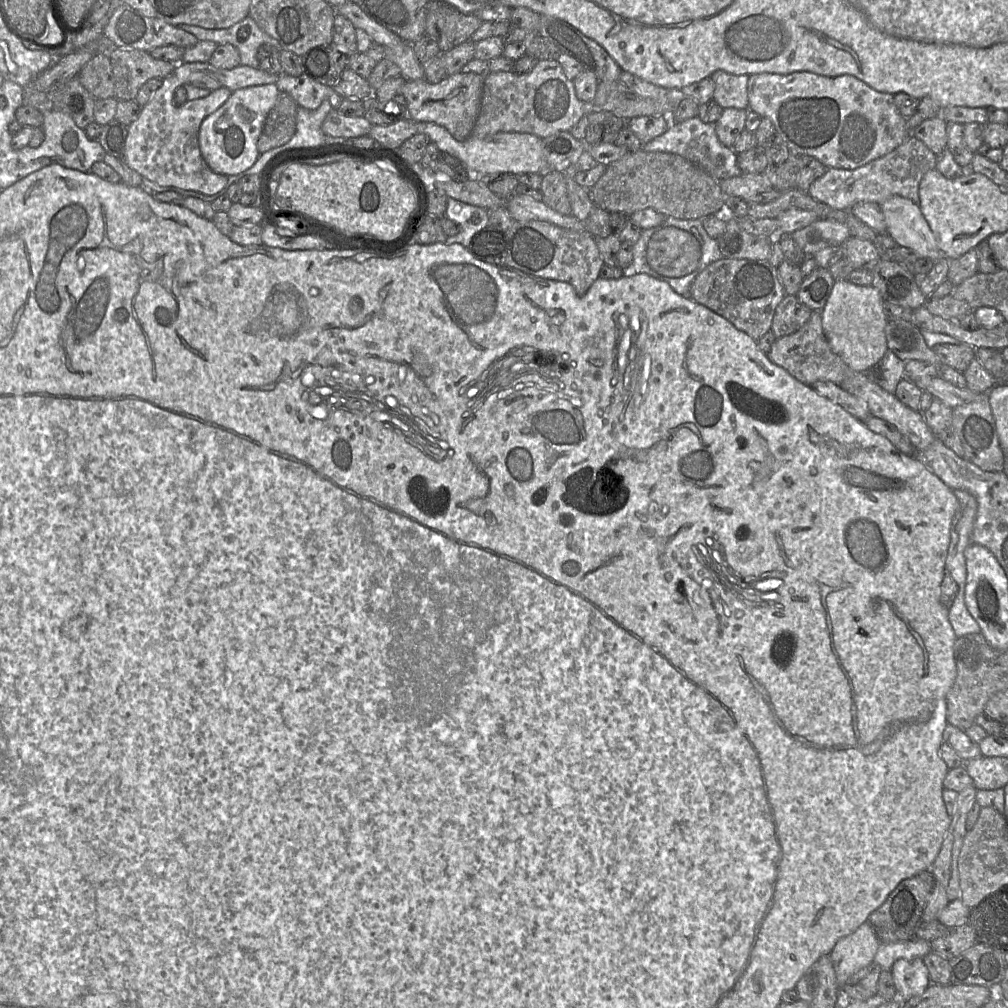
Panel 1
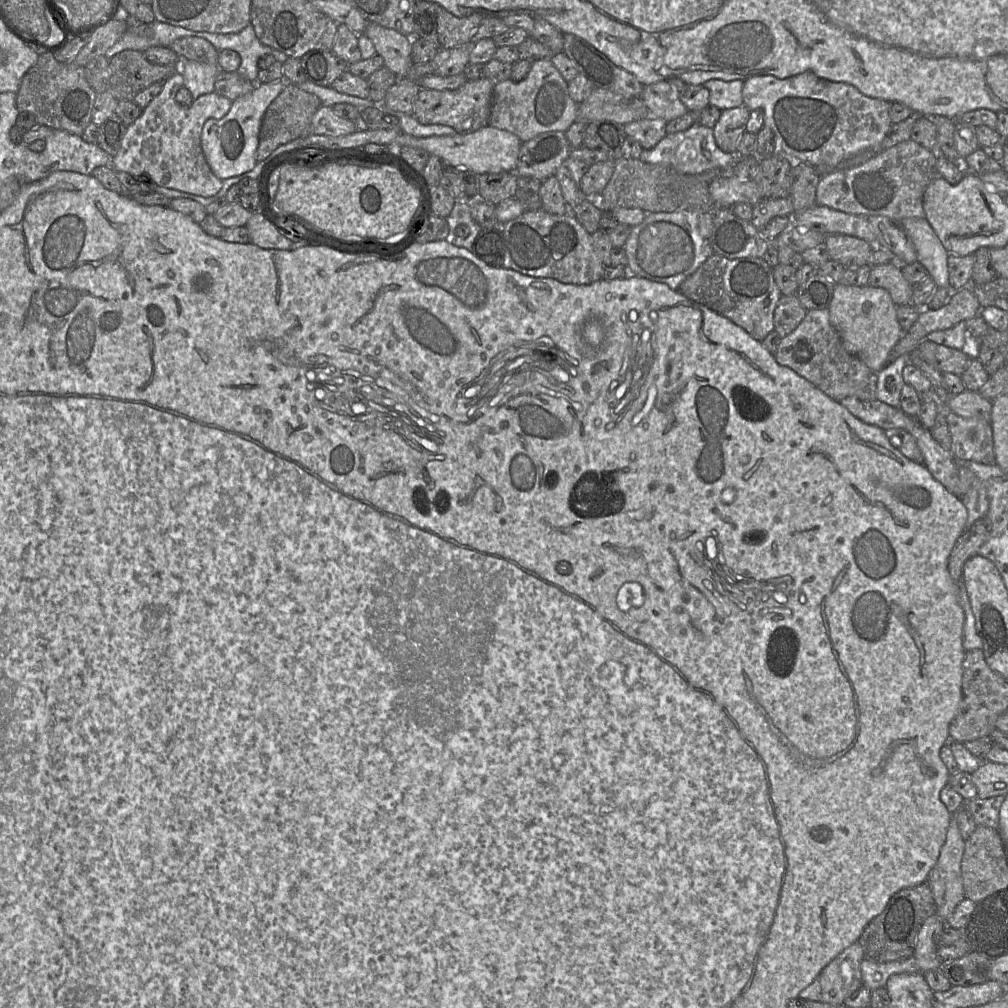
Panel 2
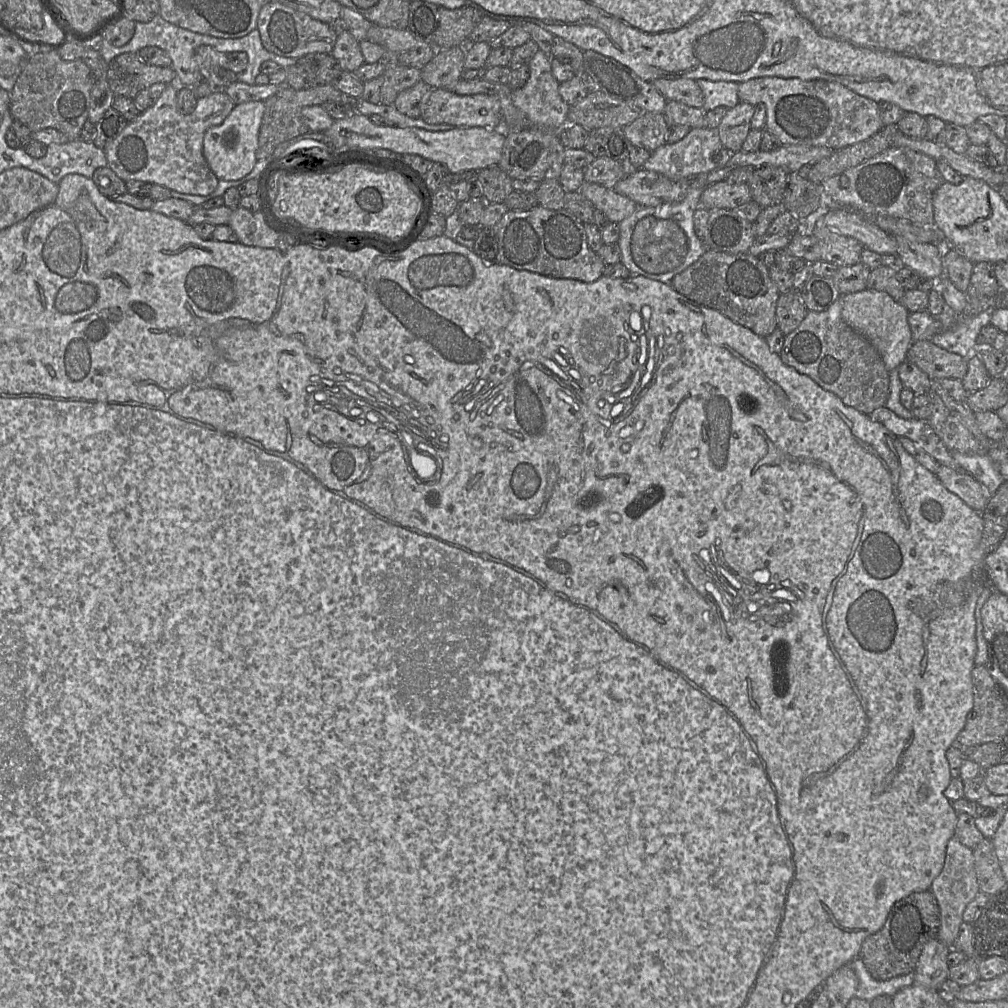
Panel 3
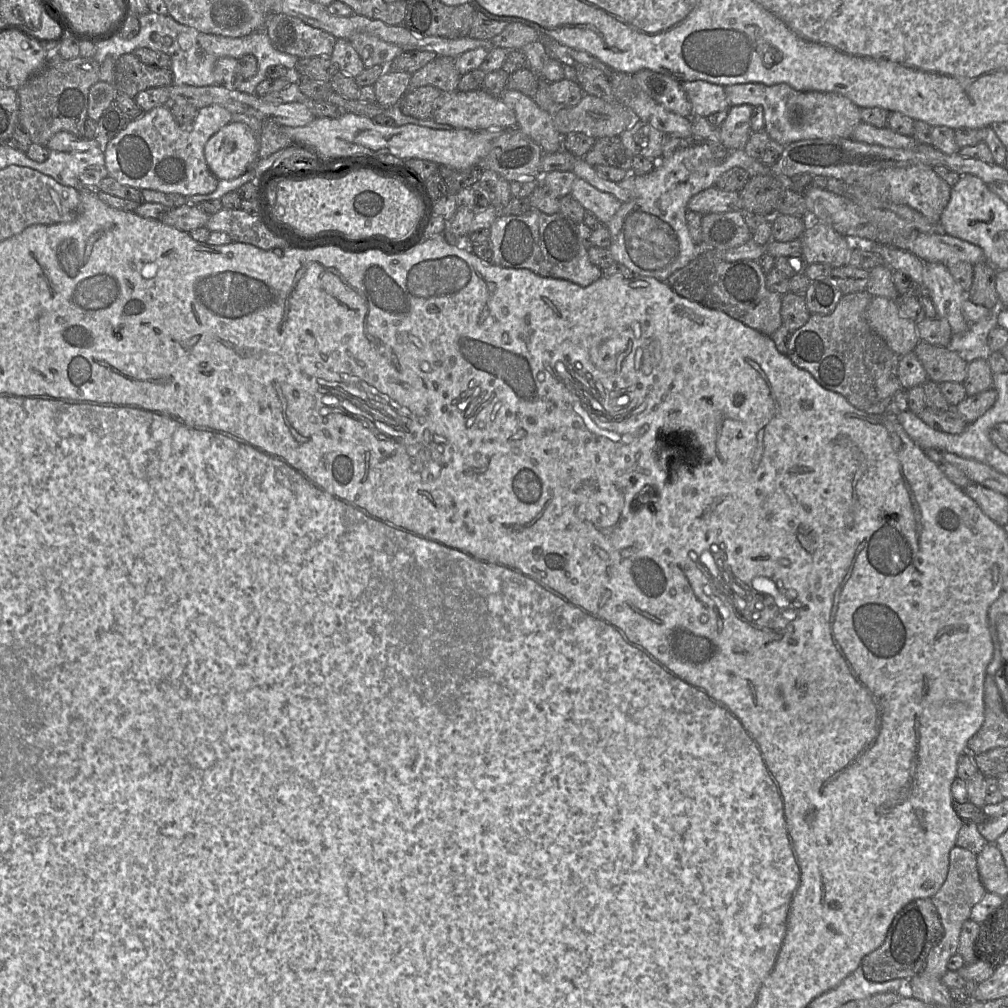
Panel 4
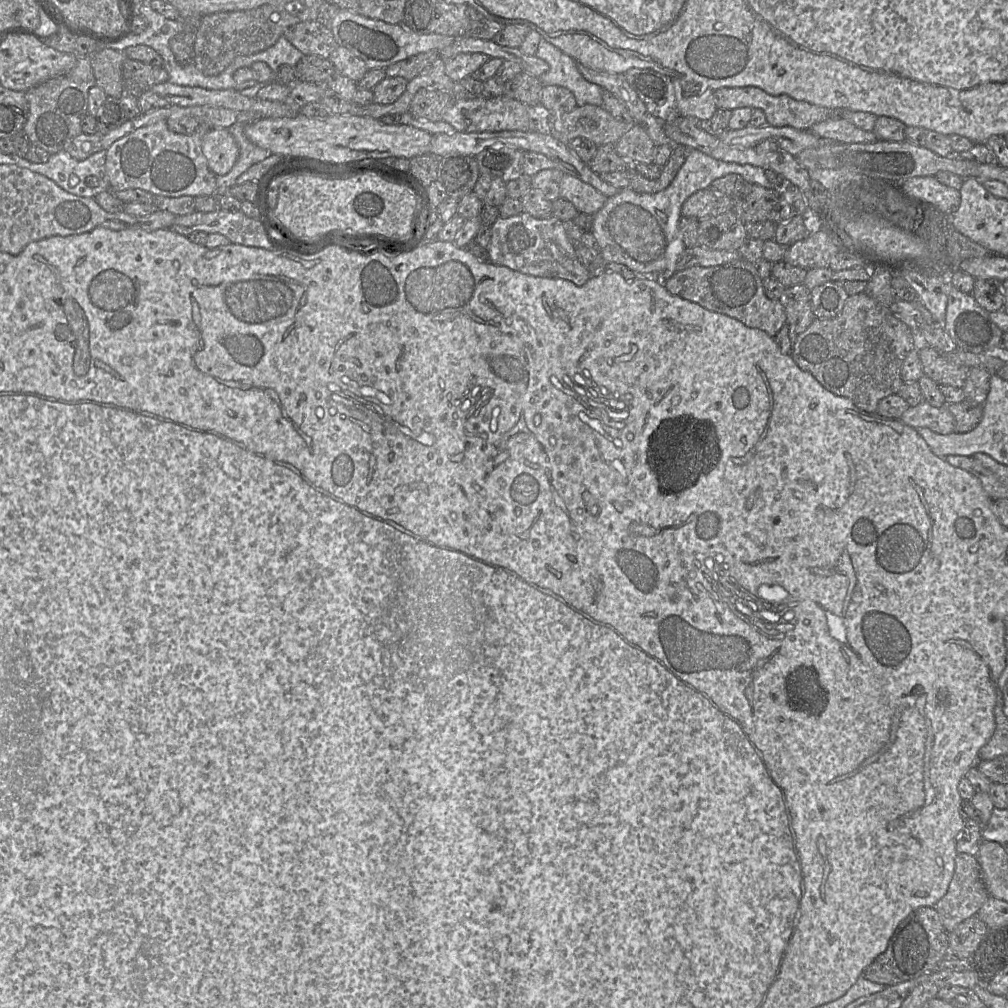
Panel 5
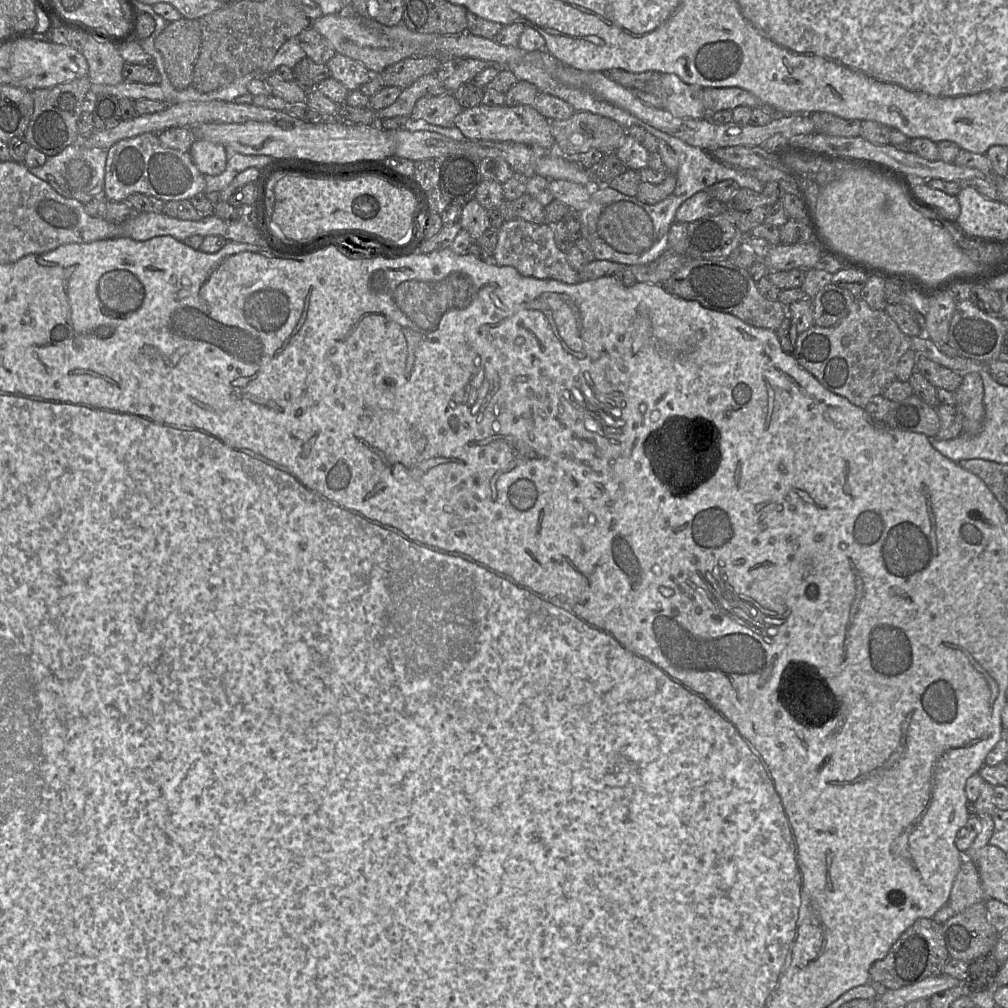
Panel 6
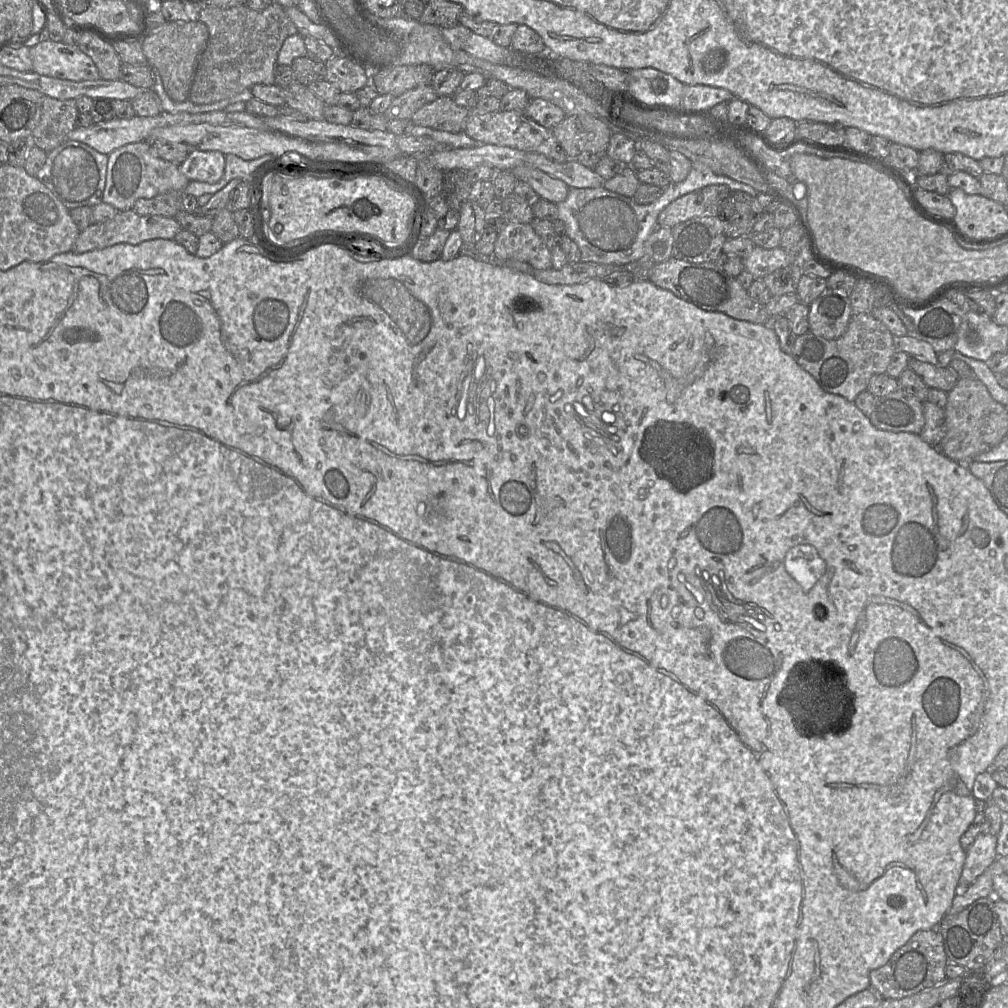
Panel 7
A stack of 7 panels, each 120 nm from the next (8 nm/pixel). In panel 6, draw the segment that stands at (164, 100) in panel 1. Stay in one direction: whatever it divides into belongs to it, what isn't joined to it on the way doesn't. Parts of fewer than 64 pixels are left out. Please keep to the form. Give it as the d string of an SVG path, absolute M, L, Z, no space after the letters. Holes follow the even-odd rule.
M143 133L123 139L107 150L105 166L105 197L108 201L126 202L126 198L134 193L149 195L164 202L189 200L198 193L204 192L205 176L197 169L189 152L180 152L161 145L158 133Z

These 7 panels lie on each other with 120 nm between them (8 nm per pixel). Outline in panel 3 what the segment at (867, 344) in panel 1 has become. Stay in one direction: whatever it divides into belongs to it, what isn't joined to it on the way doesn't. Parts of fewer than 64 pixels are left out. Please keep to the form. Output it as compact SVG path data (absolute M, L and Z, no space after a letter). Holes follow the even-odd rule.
M868 288L841 295L841 298L843 320L875 346L889 372L906 361L907 352L914 340L908 323L910 312L901 302L897 302L886 292Z

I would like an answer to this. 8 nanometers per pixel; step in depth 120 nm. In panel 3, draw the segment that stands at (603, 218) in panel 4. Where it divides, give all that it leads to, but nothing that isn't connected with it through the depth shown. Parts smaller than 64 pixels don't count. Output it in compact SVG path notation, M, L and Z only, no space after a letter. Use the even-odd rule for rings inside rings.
M583 182L578 191L612 223L620 223L638 208L638 205L629 198L598 184Z

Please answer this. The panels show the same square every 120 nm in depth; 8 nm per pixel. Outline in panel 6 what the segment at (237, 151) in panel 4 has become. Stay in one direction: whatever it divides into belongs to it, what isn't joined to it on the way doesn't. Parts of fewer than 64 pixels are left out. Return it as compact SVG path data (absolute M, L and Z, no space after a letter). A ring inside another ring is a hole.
M196 139L189 154L197 169L205 176L221 174L227 164L226 148L218 143Z

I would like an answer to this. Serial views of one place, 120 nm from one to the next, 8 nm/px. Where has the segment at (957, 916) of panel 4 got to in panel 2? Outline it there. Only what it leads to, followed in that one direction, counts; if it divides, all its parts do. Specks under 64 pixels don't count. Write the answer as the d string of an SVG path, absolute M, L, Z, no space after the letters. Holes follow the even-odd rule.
M952 816L939 858L927 878L937 906L936 913L944 922L966 898L961 872L964 849L965 840Z

